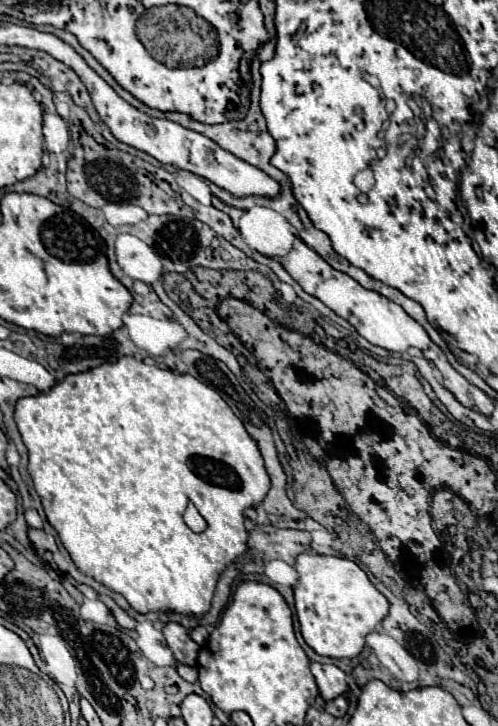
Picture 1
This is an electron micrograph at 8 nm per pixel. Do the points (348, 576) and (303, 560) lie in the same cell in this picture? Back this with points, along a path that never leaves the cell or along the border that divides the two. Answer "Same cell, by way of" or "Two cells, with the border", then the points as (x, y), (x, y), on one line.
Same cell, by way of (325, 576)

